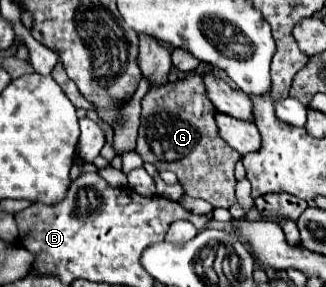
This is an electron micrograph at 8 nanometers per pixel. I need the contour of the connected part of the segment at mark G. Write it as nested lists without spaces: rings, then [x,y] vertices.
[[[187,73],[177,83],[167,85],[151,85],[147,95],[141,101],[141,127],[137,137],[137,153],[143,157],[145,163],[151,163],[157,167],[157,171],[173,171],[179,179],[179,183],[185,187],[185,193],[189,197],[199,197],[209,201],[213,207],[229,209],[237,203],[235,199],[235,163],[241,159],[239,153],[235,153],[219,135],[215,115],[217,109],[207,97],[207,87],[203,83],[203,77],[197,73]]]

